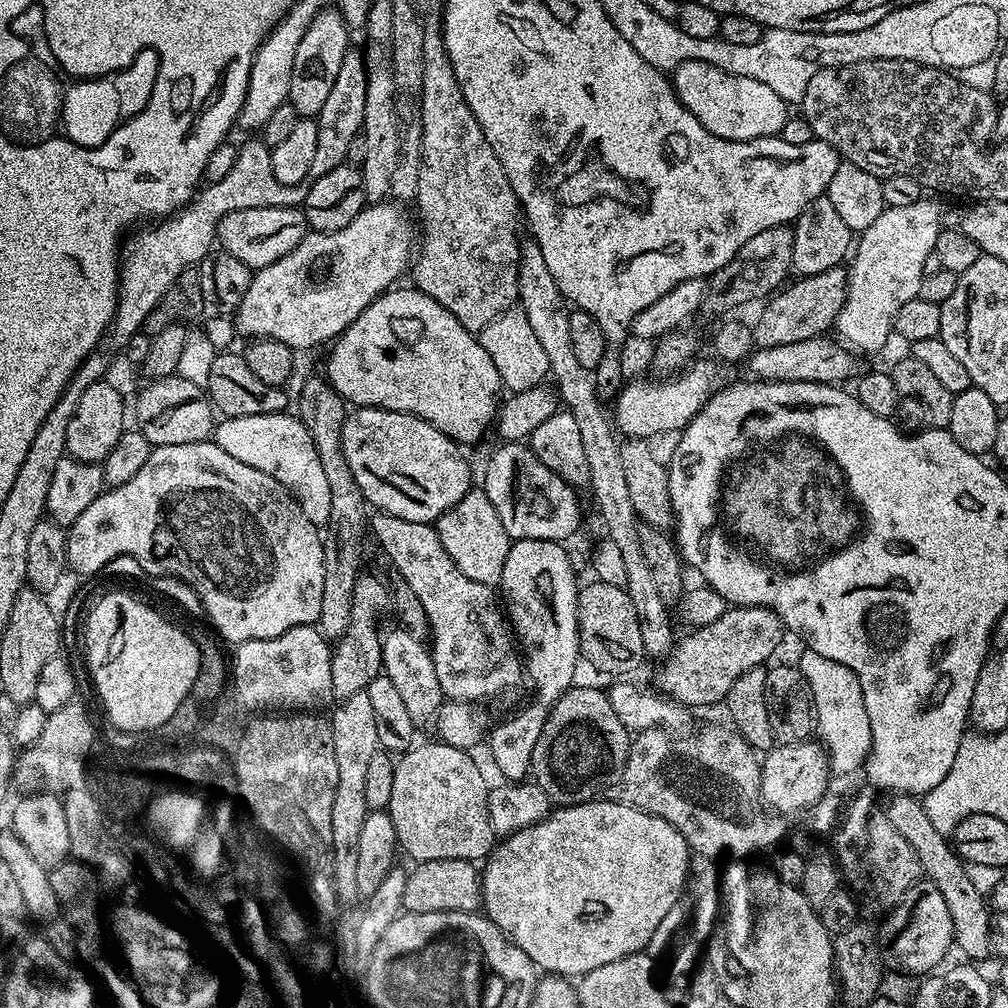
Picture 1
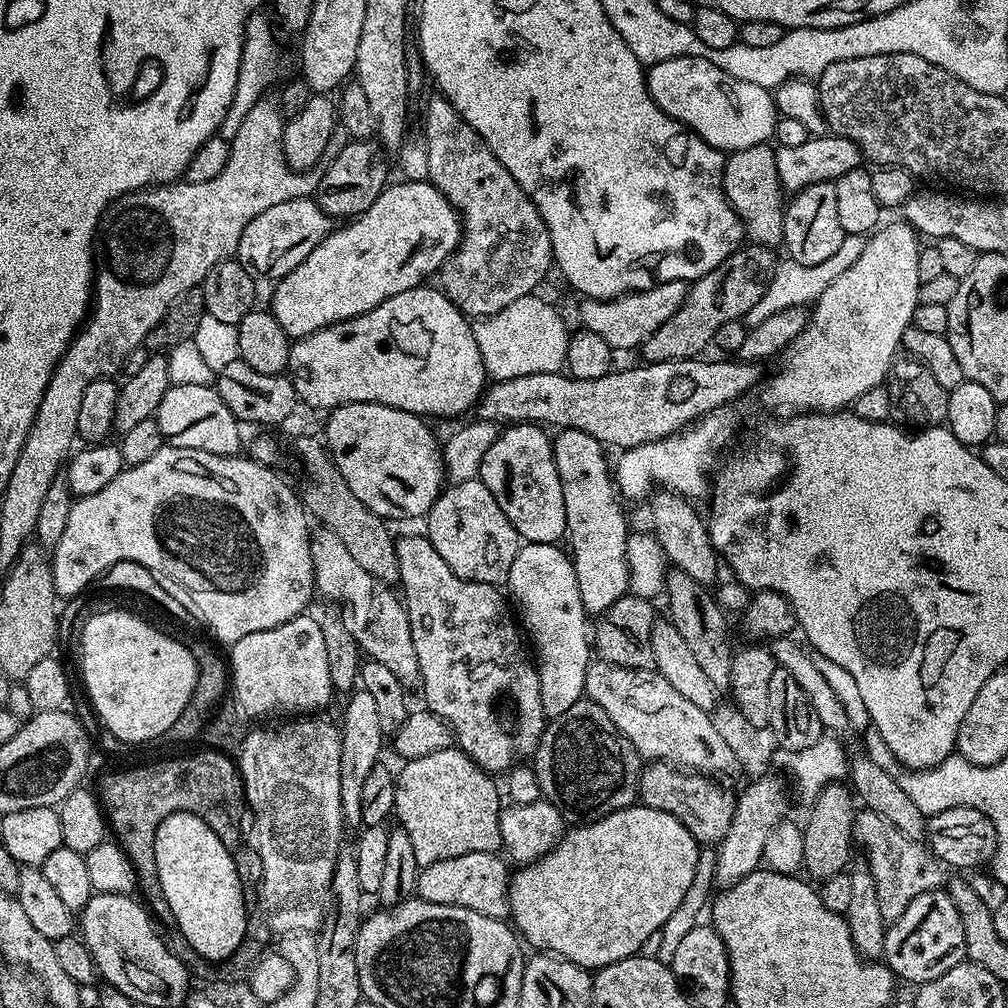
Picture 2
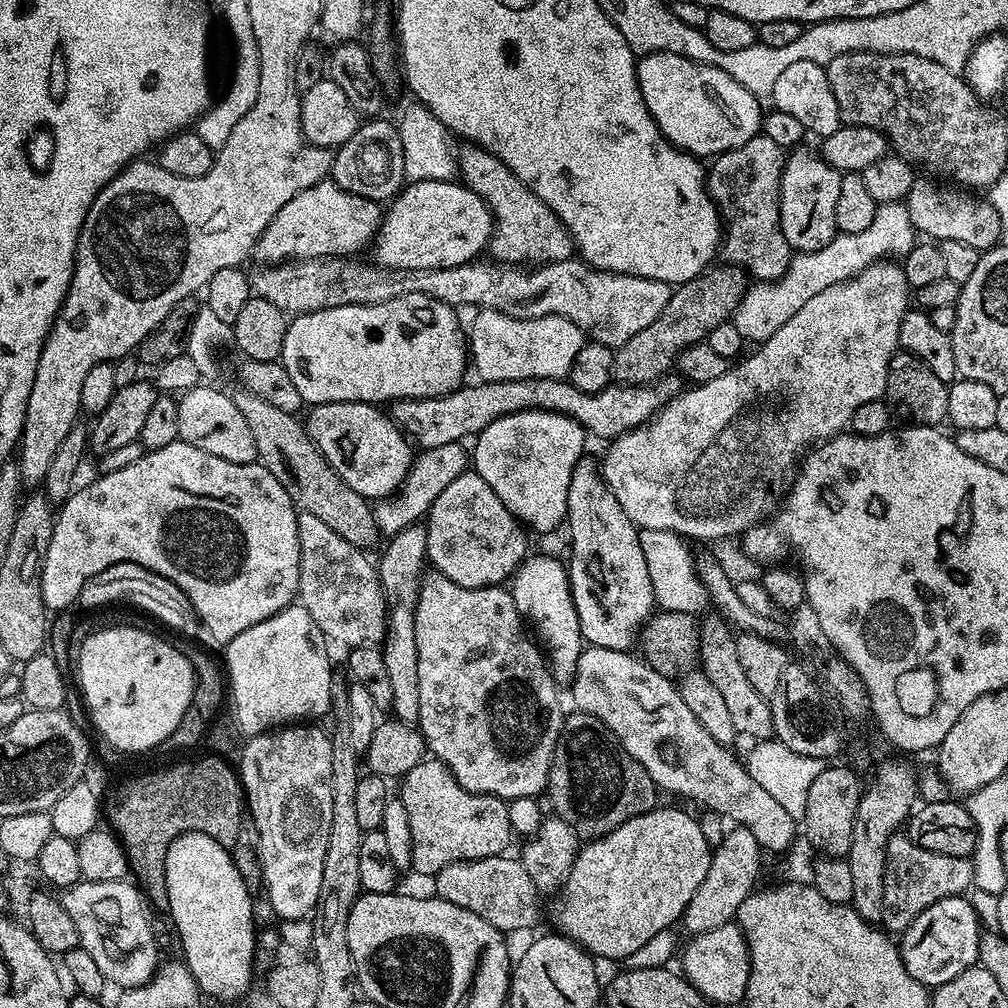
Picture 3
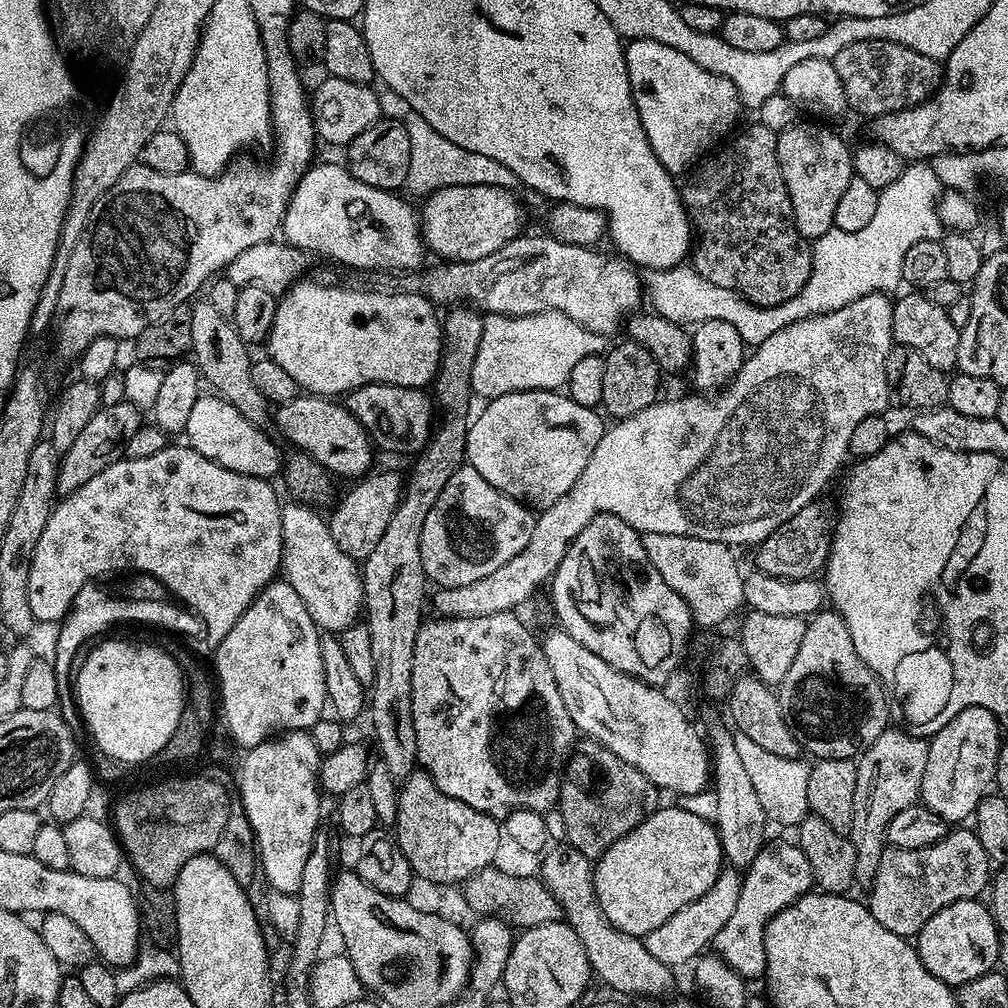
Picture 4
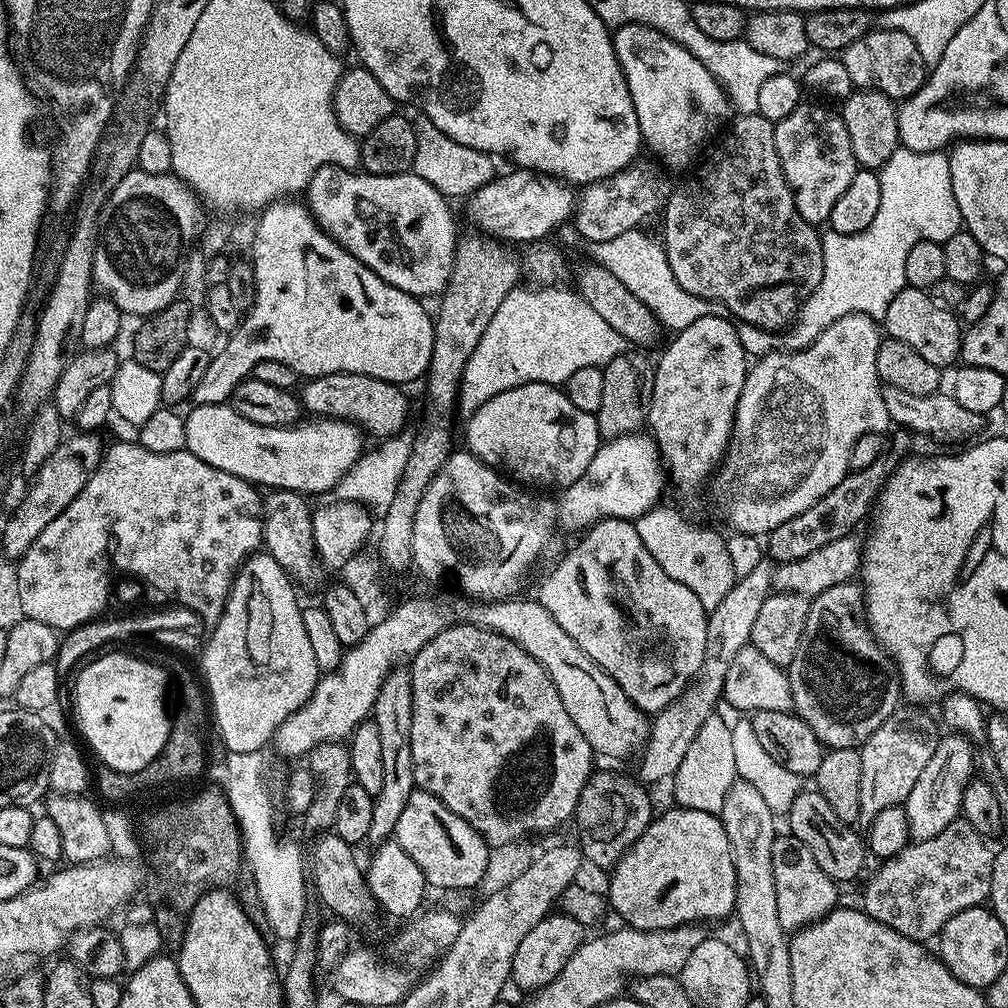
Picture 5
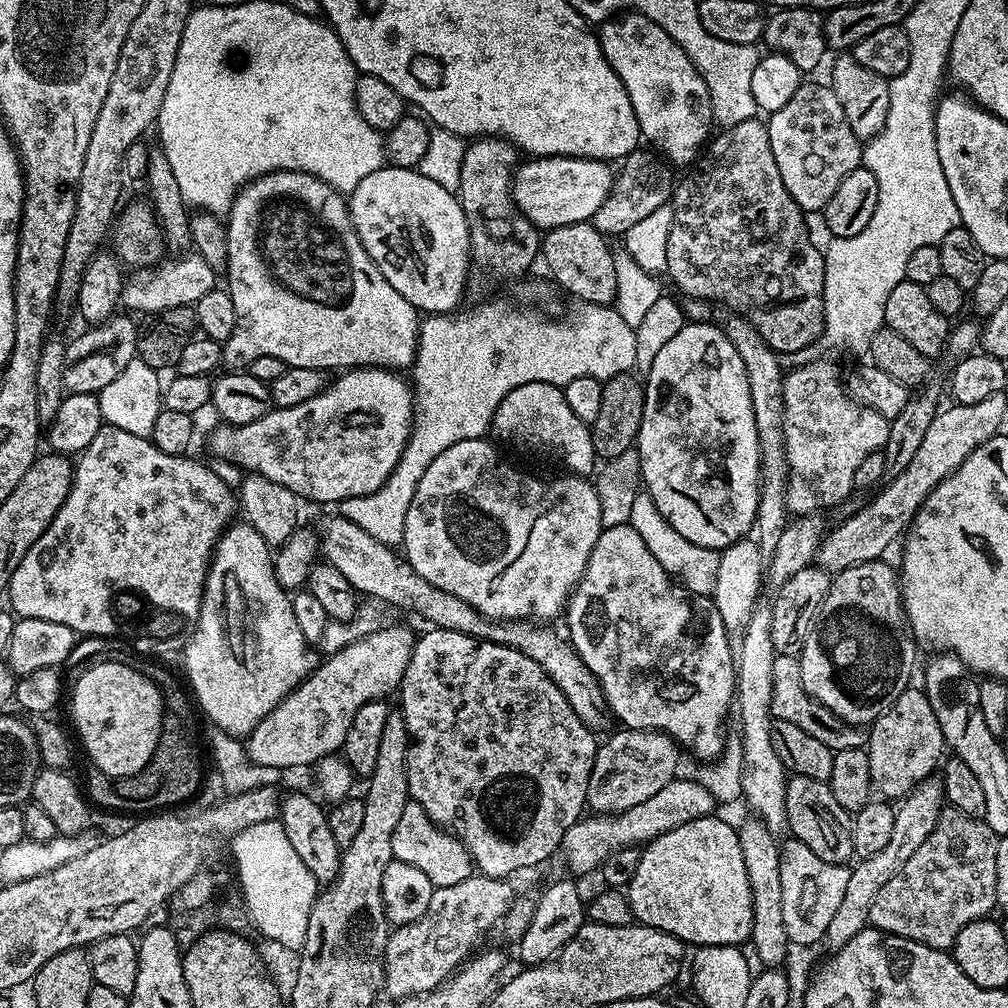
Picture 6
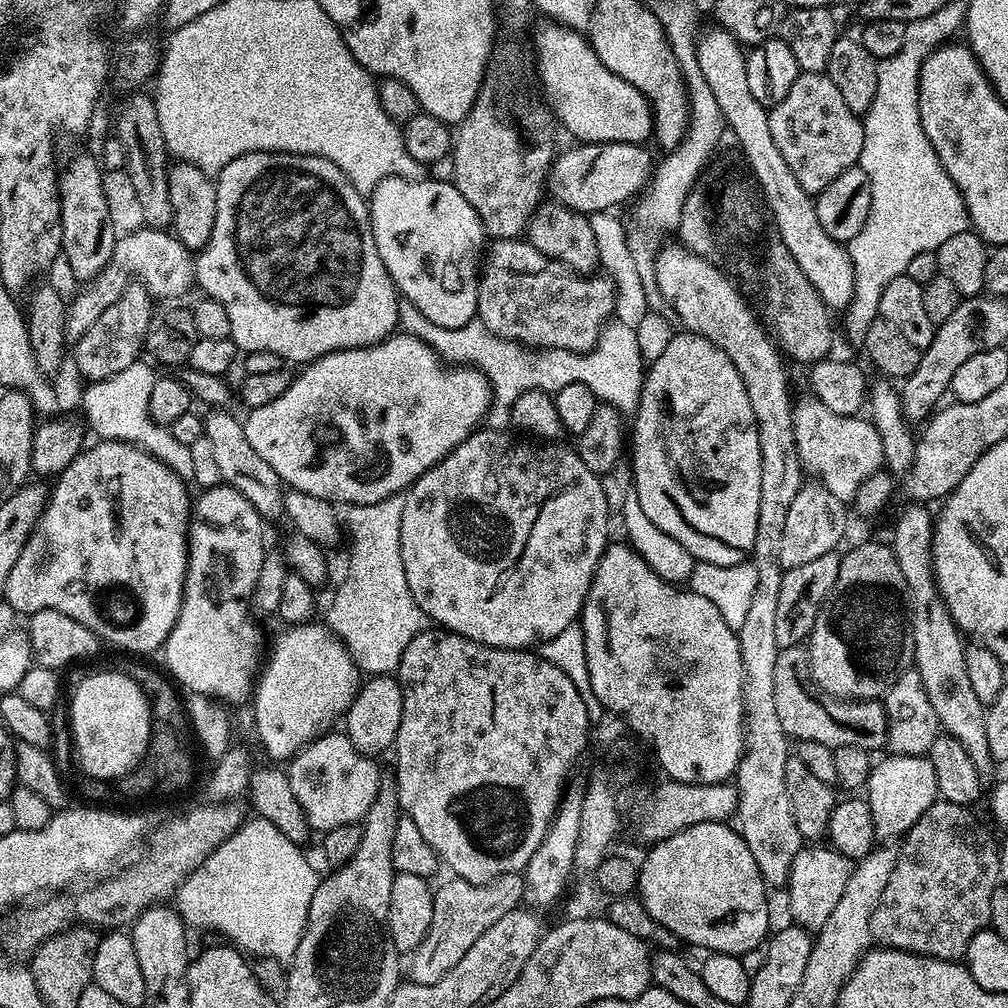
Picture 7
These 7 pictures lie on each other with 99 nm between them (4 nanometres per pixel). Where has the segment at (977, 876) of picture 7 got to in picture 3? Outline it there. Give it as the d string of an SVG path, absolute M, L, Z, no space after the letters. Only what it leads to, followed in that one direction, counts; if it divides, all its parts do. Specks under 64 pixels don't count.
M906 834L891 836L888 839L888 869L882 898L883 927L902 934L908 929L910 922L914 922L914 918L918 918L918 914L926 910L926 906L934 906L934 902L942 898L964 896L967 888L971 889L973 884L972 861L969 857L934 854L918 846Z

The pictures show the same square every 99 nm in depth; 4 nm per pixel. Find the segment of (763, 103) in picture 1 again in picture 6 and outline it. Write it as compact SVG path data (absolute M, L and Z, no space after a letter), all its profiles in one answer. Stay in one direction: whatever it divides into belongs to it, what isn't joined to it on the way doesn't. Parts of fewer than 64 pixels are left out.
M631 10L621 11L603 21L599 25L598 35L606 62L614 70L614 74L620 76L626 94L634 106L634 114L638 118L641 137L645 141L649 140L653 144L649 145L669 165L691 165L701 155L702 149L709 139L708 131L711 130L712 118L714 119L714 103L702 74L692 65L686 50L682 50L682 46L678 46L678 42L674 38L670 38L670 34L666 30L662 30L662 26L658 26L640 12Z

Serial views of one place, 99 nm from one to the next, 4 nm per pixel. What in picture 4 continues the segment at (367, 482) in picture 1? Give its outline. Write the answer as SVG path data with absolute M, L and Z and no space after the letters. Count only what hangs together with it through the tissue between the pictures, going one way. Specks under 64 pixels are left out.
M301 394L279 405L274 412L274 422L275 418L285 438L297 444L295 447L301 453L312 457L333 477L360 478L371 469L368 467L372 464L374 445L358 418L354 418L354 414L343 403L327 396Z

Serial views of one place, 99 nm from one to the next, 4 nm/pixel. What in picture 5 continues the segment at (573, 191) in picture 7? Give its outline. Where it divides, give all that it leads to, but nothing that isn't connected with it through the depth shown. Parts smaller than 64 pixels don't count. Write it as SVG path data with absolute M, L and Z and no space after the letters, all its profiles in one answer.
M516 168L511 171L505 176L495 175L488 184L467 197L468 216L476 227L473 229L501 242L531 245L533 242L543 241L540 240L543 236L551 237L557 227L573 219L577 197L563 180L539 176L527 168Z

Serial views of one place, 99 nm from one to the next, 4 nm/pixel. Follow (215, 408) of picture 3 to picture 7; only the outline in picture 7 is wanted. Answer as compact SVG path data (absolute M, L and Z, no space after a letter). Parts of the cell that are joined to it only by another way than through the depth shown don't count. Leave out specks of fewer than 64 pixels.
M393 334L380 344L371 344L369 348L347 348L341 352L331 352L301 367L293 375L292 384L286 390L286 394L274 398L274 402L266 406L251 409L247 413L248 417L243 417L242 423L246 430L246 442L254 446L255 452L266 463L274 466L274 474L278 474L289 489L310 494L314 498L330 500L337 506L351 506L373 504L379 500L385 500L387 496L394 496L411 488L412 483L419 476L433 468L439 460L446 458L450 450L454 450L469 434L477 431L485 423L490 405L492 405L492 387L488 384L487 378L476 368L471 366L447 368L444 361L426 342L422 342L416 336Z

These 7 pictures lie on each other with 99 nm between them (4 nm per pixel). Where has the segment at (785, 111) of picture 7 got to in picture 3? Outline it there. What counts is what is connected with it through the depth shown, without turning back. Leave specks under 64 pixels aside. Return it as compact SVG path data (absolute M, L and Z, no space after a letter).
M801 146L785 159L780 188L780 222L782 234L793 253L814 252L825 248L838 235L834 209L838 189L842 186L841 172L824 161L823 155L807 152Z

